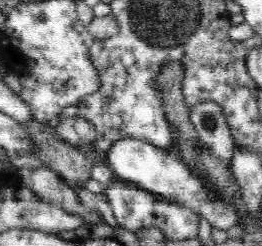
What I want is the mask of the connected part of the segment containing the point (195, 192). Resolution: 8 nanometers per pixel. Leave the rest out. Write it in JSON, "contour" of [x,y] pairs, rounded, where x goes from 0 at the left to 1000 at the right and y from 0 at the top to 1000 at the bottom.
{"contour":[[[500,553],[458,557],[405,622],[401,663],[439,720],[500,736],[523,760],[599,797],[691,829],[782,882],[809,927],[874,931],[912,894],[905,854],[882,829],[851,829],[821,813],[771,748],[767,724],[740,707],[714,667],[676,638],[672,618],[615,606],[553,569],[527,569]]]}

